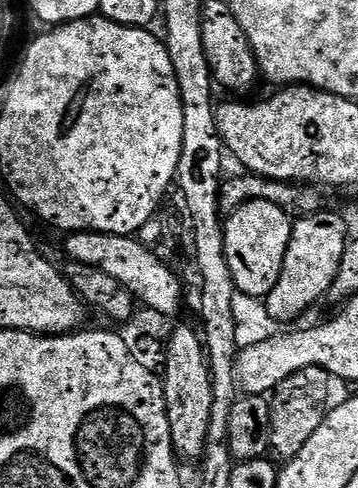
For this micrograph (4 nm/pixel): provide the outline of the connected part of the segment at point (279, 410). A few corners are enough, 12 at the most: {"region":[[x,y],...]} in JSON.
{"region":[[301,368],[269,398],[270,453],[295,458],[321,428],[333,379]]}

